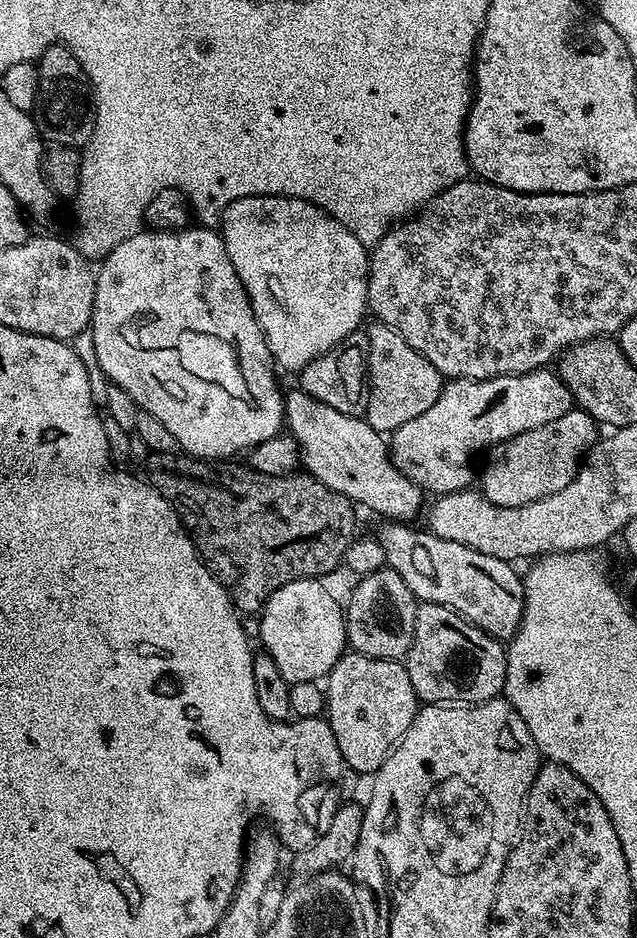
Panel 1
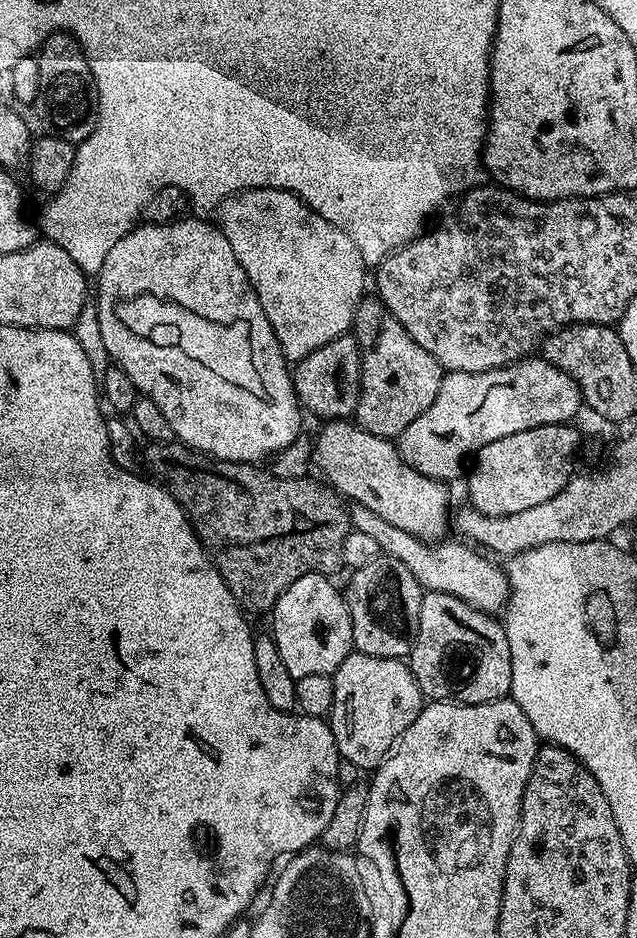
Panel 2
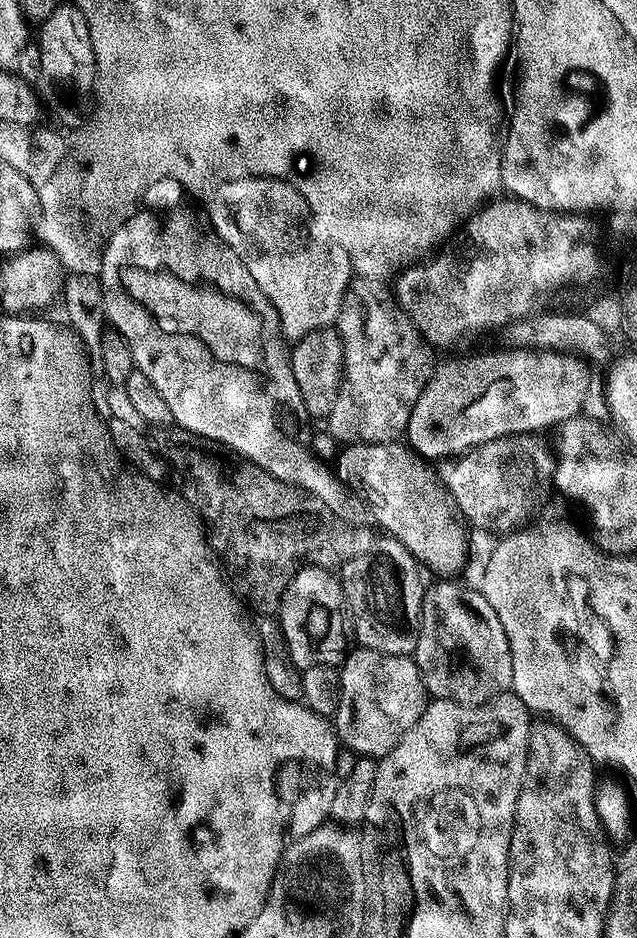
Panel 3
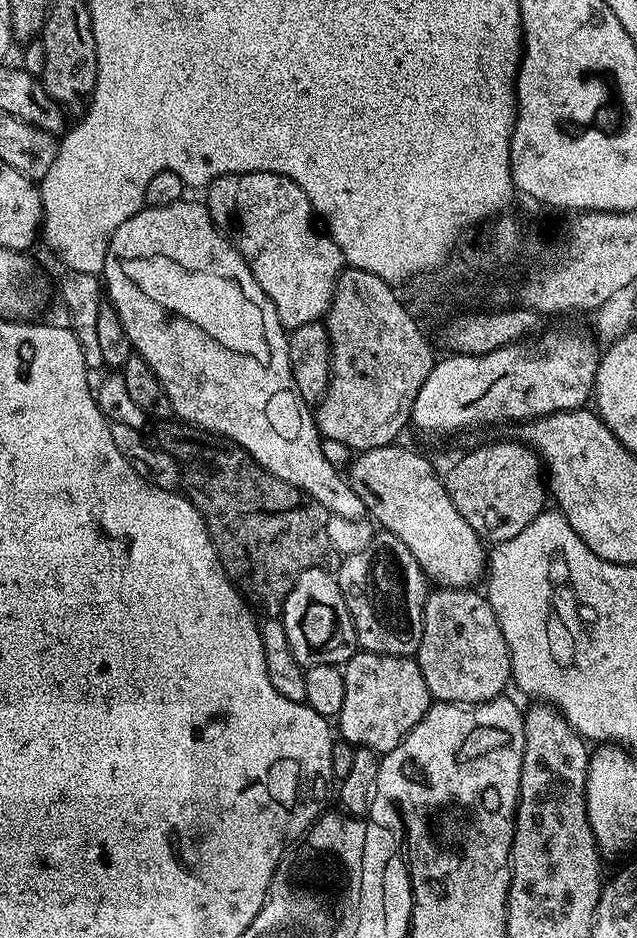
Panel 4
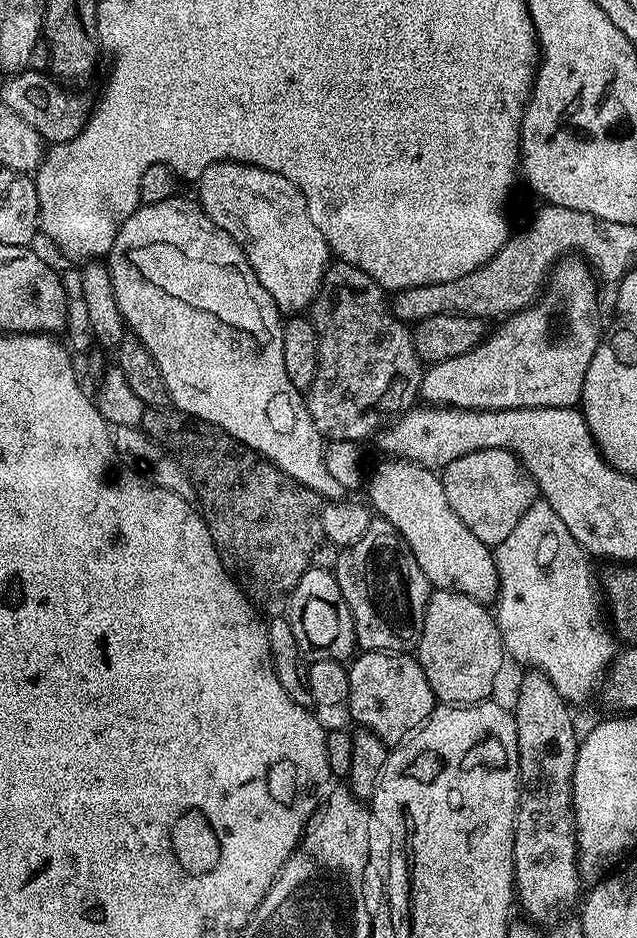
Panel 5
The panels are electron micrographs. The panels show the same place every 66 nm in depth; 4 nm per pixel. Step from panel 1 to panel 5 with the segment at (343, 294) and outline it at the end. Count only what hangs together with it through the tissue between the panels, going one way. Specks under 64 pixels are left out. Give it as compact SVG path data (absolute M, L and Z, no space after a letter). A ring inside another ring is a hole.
M235 162L206 166L198 187L204 213L239 242L258 282L281 313L311 309L330 263L330 249L322 230L310 222L304 195L282 174Z

